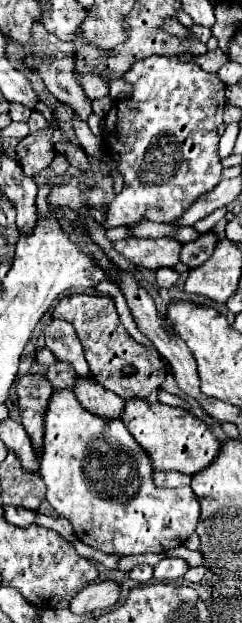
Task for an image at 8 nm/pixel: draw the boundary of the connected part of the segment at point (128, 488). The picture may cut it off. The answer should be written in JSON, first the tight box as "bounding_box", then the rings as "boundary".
{"bounding_box":[41,390,199,554],"boundary":[[[61,390],[61,392],[53,392],[51,400],[49,400],[49,410],[45,414],[45,444],[43,444],[43,456],[41,456],[41,478],[43,482],[47,484],[47,500],[49,504],[53,506],[55,514],[61,516],[61,518],[67,518],[73,526],[73,532],[77,534],[77,538],[95,548],[95,550],[101,550],[105,554],[149,554],[149,552],[157,552],[157,554],[165,554],[167,550],[173,550],[181,544],[185,544],[185,540],[195,532],[195,526],[197,526],[197,520],[199,520],[199,500],[197,496],[193,494],[193,490],[189,486],[181,486],[181,488],[157,488],[153,484],[153,466],[151,466],[151,460],[149,456],[145,454],[145,450],[133,440],[133,436],[129,434],[129,430],[125,428],[125,424],[121,420],[105,420],[105,418],[99,418],[91,412],[87,412],[75,398],[75,394],[71,390]]]}

